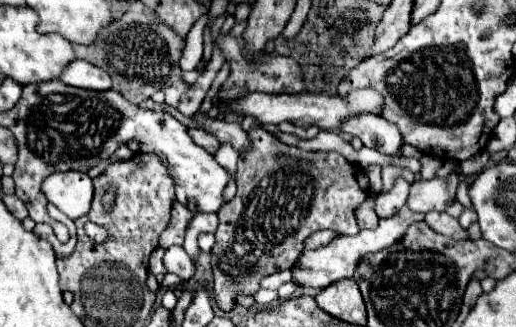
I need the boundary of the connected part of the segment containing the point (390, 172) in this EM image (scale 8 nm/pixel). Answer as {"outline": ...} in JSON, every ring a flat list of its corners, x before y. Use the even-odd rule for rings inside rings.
{"outline":[[394,165,382,167,381,176,382,193,388,193,388,191,394,187,396,179,400,179,400,177,402,177,402,179,406,179,408,183,412,183,412,181,414,181,414,173,412,173,412,171,408,171,408,169]]}

